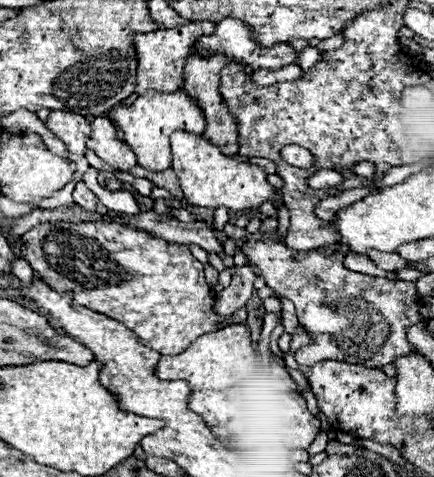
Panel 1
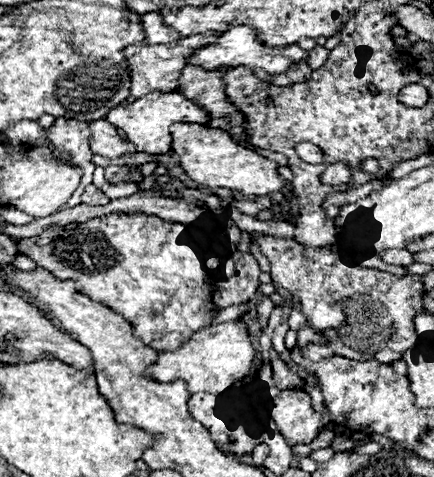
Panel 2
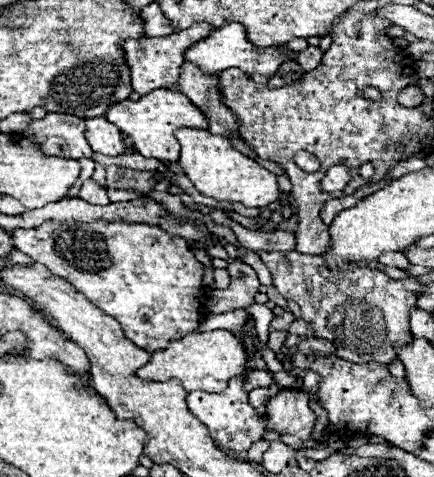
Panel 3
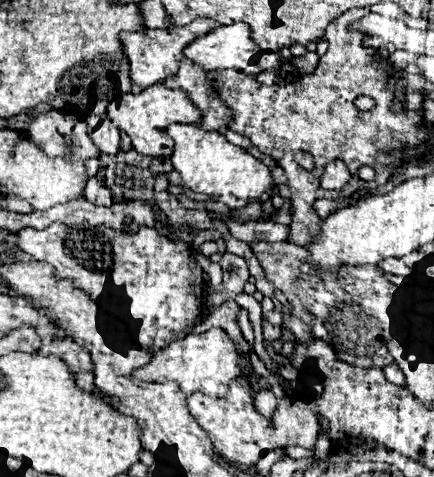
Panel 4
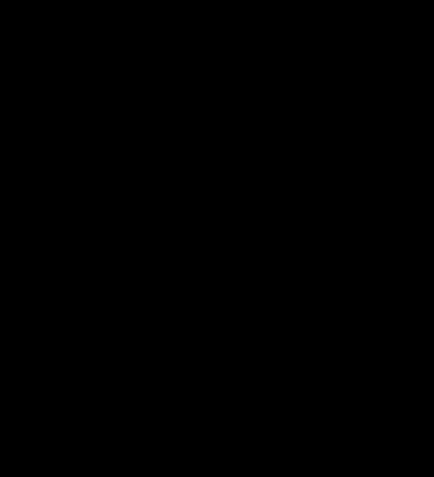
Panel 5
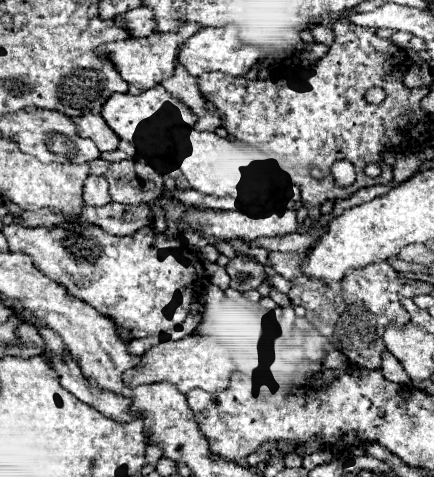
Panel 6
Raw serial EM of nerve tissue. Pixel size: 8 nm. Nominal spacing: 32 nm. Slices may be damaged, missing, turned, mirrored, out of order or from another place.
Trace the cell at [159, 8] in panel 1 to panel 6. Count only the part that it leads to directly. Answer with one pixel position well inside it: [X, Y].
[140, 23]

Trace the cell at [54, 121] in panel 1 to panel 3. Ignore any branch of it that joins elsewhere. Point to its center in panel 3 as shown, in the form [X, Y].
[59, 135]

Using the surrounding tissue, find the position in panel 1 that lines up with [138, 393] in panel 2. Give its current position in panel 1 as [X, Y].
[137, 387]

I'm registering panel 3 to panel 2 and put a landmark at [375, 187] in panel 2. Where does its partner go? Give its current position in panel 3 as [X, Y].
[367, 191]

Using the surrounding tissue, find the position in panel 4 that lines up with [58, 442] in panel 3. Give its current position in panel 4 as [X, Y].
[61, 435]

